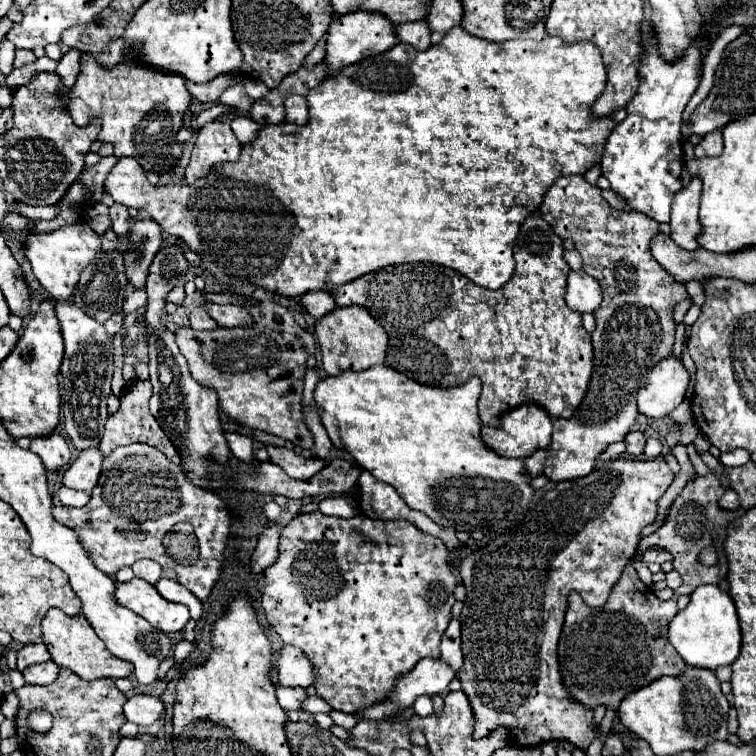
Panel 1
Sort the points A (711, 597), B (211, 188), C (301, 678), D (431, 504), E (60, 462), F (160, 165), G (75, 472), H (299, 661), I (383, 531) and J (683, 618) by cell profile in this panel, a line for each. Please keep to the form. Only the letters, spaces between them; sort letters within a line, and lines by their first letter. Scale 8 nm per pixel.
A J
B
C H
D
E
F
G
I

